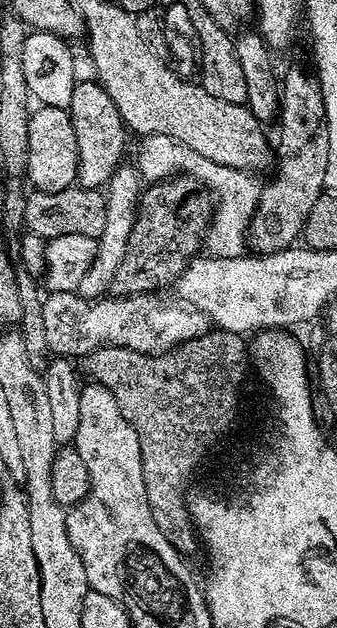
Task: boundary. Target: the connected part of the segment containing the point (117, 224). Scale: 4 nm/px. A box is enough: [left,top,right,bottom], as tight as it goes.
[77,164,144,299]

